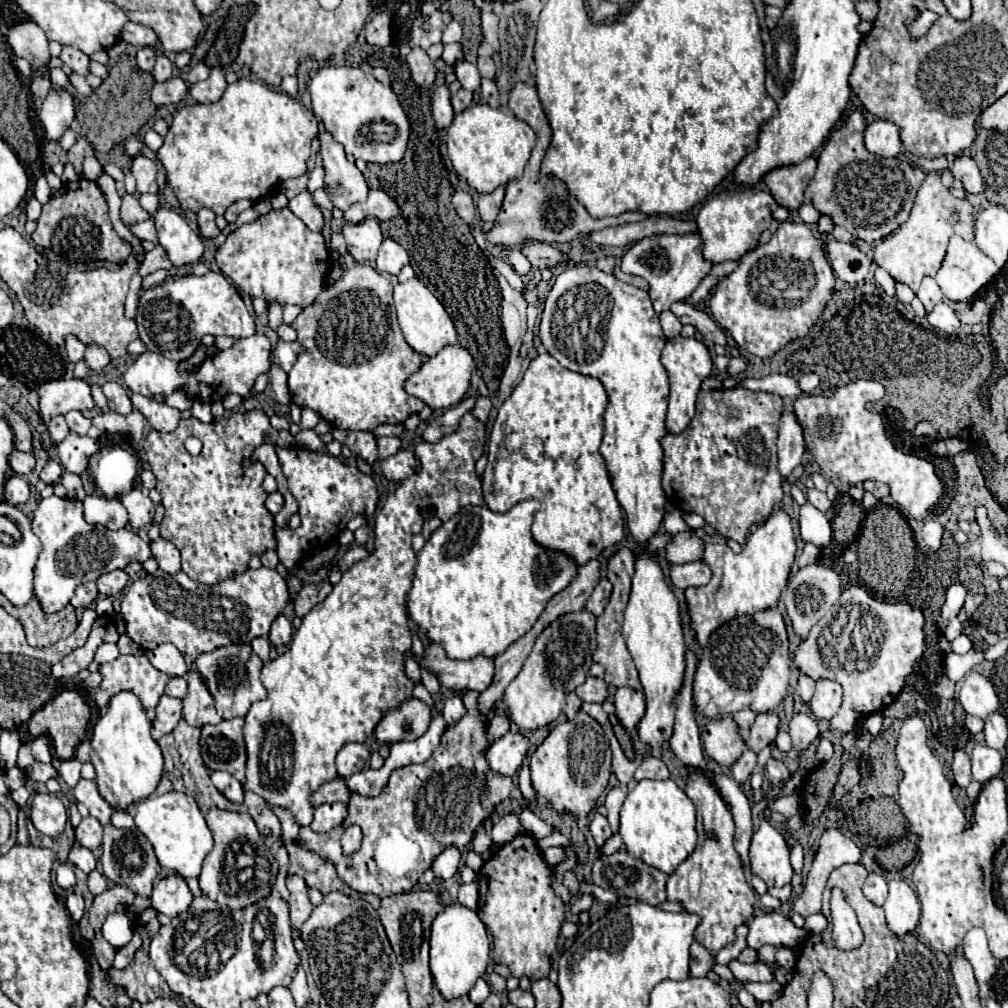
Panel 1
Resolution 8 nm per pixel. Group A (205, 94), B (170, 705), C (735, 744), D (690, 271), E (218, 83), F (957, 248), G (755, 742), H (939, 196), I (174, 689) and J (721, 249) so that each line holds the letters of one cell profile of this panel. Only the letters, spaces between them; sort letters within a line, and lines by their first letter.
A E
B
C
D
F
G
H
I
J

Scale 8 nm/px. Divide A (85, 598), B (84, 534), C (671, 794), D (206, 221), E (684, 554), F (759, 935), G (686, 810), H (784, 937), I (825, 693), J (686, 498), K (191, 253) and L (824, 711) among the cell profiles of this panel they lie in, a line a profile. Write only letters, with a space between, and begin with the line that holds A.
A
B
C G
D
E
F H
I L
J
K

